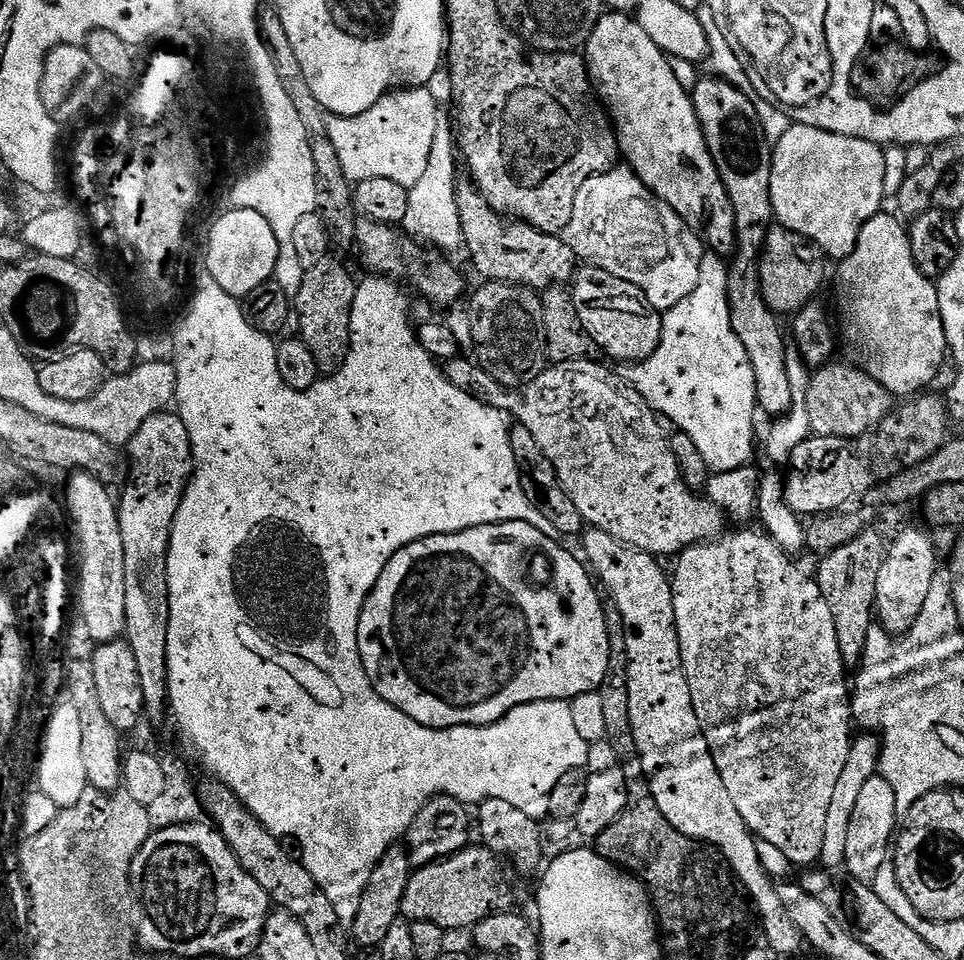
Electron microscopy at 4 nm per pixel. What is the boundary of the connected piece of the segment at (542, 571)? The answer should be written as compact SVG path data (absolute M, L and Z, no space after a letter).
M507 520L501 524L474 526L470 530L454 534L434 534L398 550L394 558L386 562L386 570L382 570L374 590L366 598L358 622L358 650L366 674L372 679L372 685L376 687L378 695L390 702L390 706L402 710L402 714L414 718L414 722L418 722L424 728L477 728L483 724L498 722L510 710L523 704L533 704L539 700L571 702L578 694L597 691L608 673L608 659L612 653L604 617L604 604L602 599L600 600L601 593L585 561L579 555L576 557L574 553L567 552L559 544L559 539L551 539L556 538L530 526L525 520Z

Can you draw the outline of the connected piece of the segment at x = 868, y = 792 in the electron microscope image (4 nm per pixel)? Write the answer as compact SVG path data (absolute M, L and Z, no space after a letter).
M879 774L872 776L862 786L854 812L850 814L850 830L846 833L846 858L844 868L856 882L871 882L878 874L878 866L886 863L890 845L898 828L898 809L894 802L894 790Z

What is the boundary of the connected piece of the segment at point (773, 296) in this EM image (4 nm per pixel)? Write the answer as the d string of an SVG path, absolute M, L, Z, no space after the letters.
M779 226L769 228L760 253L760 285L766 306L777 314L795 314L815 301L824 284L823 259L820 249L802 234Z

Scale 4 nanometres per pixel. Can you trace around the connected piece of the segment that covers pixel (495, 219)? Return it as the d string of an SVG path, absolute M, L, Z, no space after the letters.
M471 179L457 183L458 218L464 235L463 247L468 248L472 264L484 275L485 281L497 280L519 284L521 288L547 290L552 285L567 285L578 271L574 250L560 236L551 236L521 220L501 216L482 198Z

